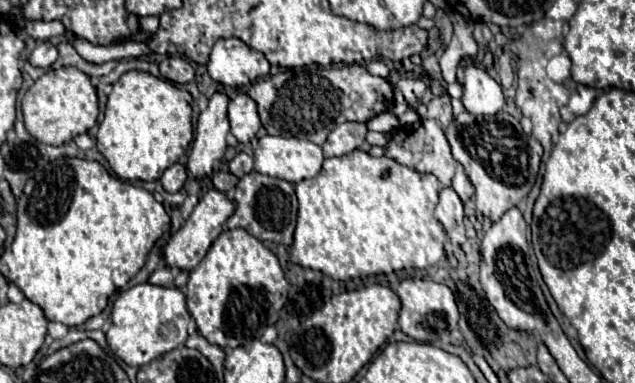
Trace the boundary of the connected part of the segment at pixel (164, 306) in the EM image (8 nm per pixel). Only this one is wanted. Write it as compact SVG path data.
M150 283L134 285L130 289L118 291L112 303L112 325L106 331L108 347L130 367L142 367L148 361L184 345L190 323L190 313L186 309L186 297L180 289L166 289Z

